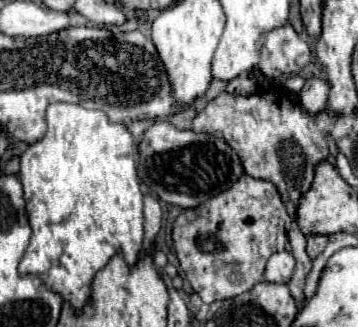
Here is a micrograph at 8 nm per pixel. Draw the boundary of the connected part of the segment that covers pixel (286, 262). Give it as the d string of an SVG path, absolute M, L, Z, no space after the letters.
M279 251L273 253L267 269L265 269L265 281L273 281L273 283L289 283L291 275L295 269L295 257L289 251Z

